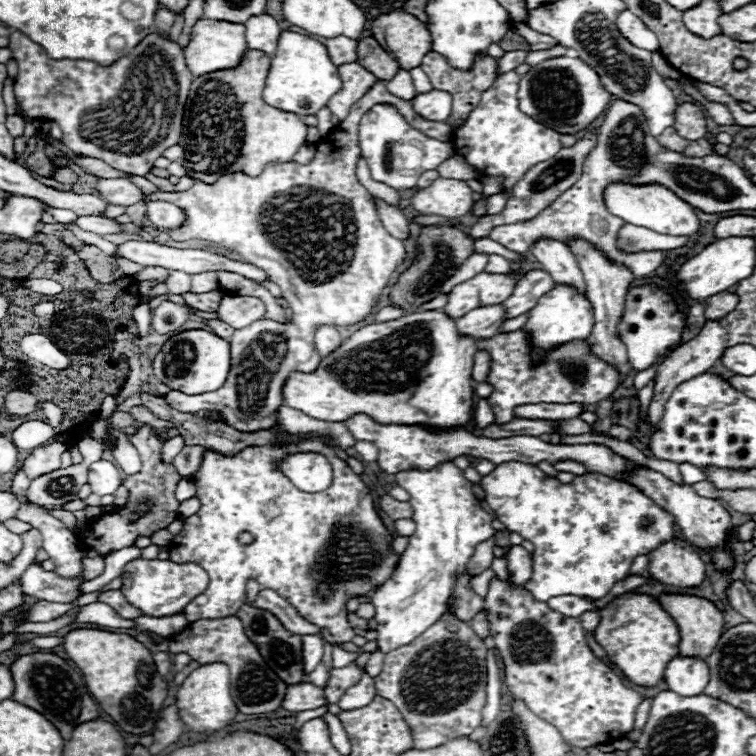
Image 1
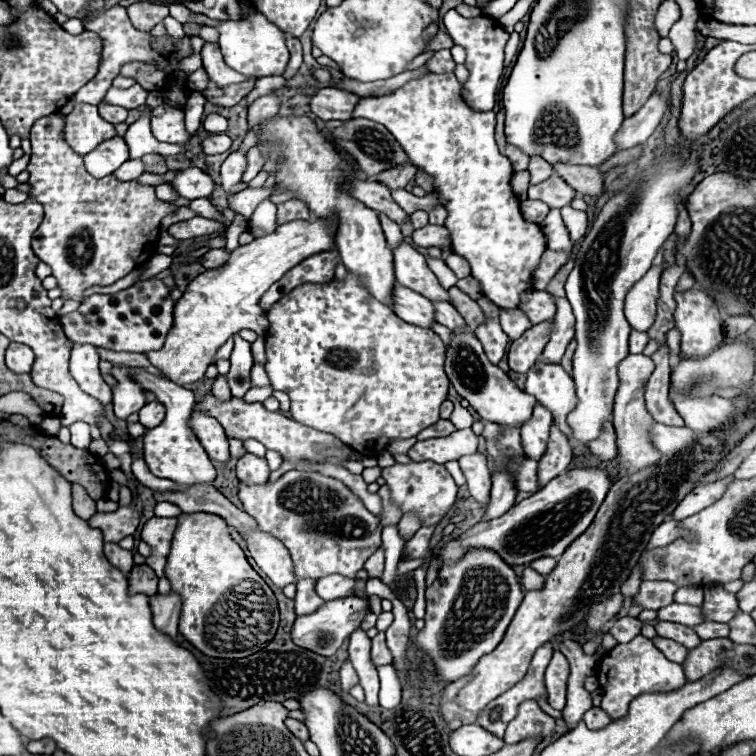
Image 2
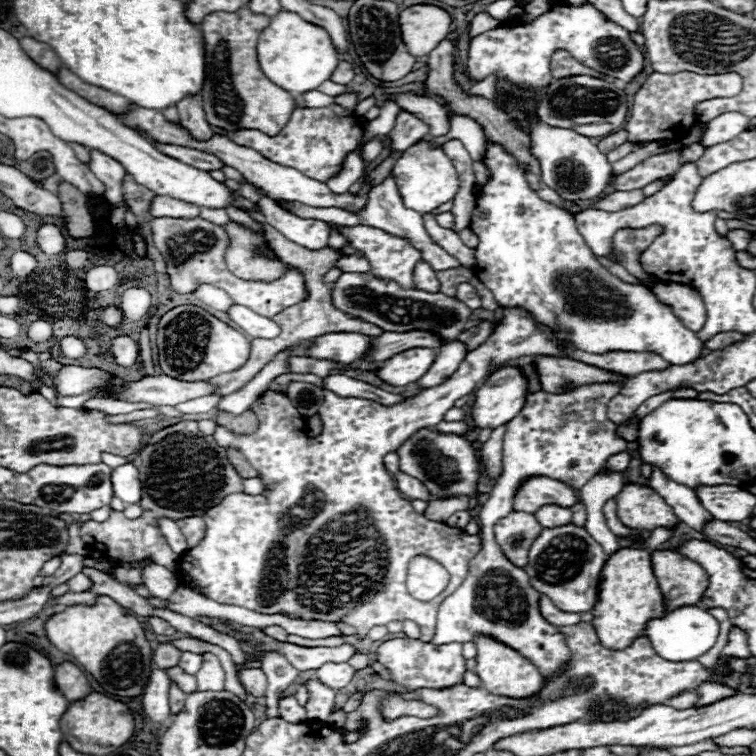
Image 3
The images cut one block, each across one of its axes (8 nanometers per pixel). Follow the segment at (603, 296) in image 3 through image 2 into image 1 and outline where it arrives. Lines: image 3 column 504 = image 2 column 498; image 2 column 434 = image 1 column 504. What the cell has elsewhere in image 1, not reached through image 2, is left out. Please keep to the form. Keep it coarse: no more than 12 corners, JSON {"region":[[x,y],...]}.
{"region":[[516,72],[496,78],[454,148],[504,194],[562,148],[518,110]]}

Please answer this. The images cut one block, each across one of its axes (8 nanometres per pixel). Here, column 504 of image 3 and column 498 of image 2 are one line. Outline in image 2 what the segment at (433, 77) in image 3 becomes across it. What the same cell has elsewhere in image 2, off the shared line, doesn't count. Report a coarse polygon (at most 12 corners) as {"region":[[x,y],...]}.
{"region":[[504,110],[496,120],[496,144],[512,162],[514,172],[528,168],[528,154],[506,144]]}

